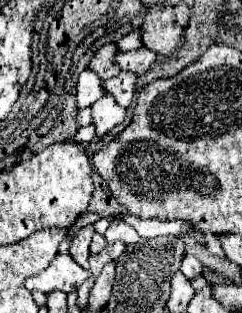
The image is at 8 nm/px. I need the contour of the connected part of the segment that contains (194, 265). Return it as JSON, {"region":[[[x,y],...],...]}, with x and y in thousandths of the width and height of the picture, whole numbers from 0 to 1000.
{"region":[[[764,818],[756,837],[748,837],[748,869],[756,869],[764,888],[789,895],[789,888],[806,888],[839,869],[839,843],[806,818]]]}

